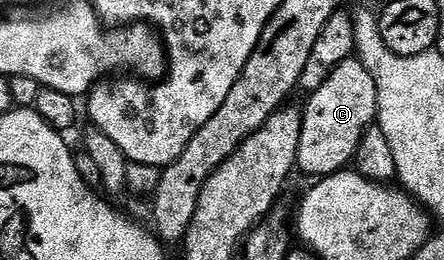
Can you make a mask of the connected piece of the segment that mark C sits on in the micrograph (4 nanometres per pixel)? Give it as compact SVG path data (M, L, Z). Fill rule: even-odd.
M353 56L342 60L330 72L330 80L322 88L311 91L307 98L308 103L302 106L302 140L298 140L296 165L299 173L313 174L313 179L329 178L353 165L358 144L377 121L378 88L374 76Z

